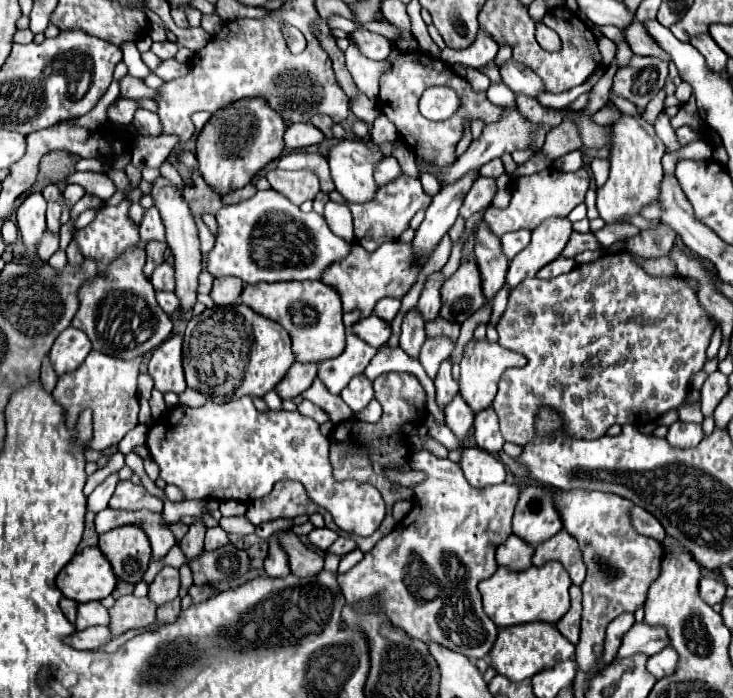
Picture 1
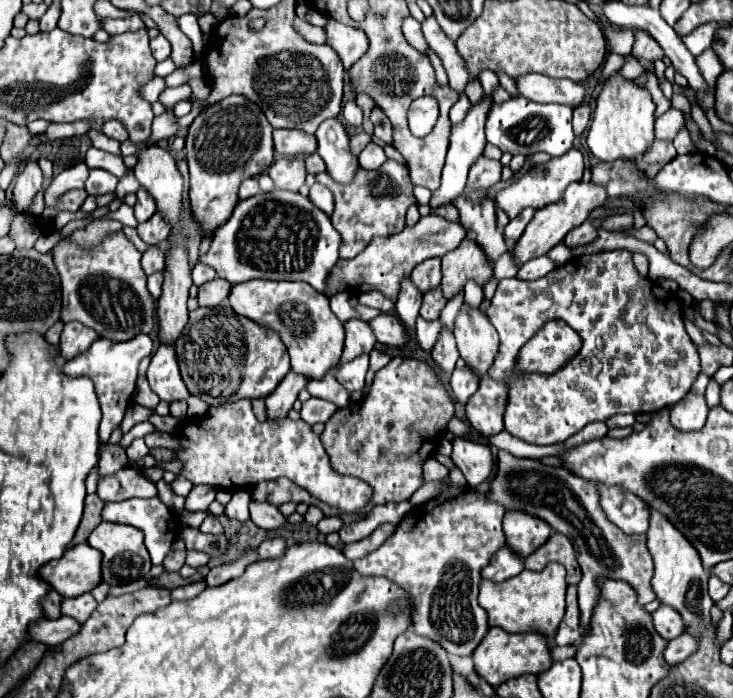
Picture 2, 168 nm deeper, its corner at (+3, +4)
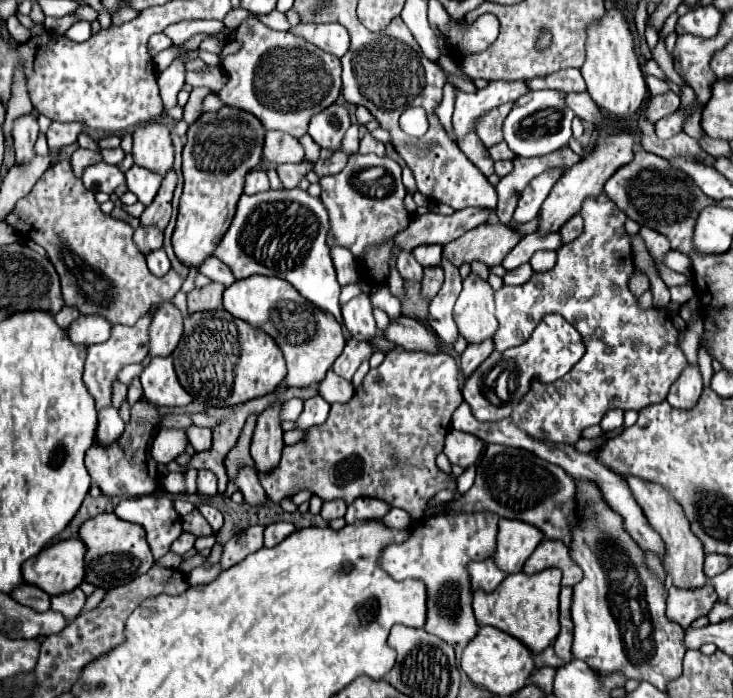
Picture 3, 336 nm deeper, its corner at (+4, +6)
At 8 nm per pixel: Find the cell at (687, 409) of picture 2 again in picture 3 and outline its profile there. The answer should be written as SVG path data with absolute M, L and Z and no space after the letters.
M689 364L679 374L677 382L673 382L673 386L669 388L667 402L675 408L691 408L697 402L697 398L701 396L701 390L703 390L703 380L701 380L699 368Z

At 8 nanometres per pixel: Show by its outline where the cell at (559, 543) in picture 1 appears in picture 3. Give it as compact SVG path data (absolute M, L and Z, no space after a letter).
M543 540L535 552L529 556L529 560L523 566L525 574L537 574L547 568L559 568L563 572L563 582L561 586L575 586L581 578L583 572L577 568L577 564L571 560L567 546L561 540Z

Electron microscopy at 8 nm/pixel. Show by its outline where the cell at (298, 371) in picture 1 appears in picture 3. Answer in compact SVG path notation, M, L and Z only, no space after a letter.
M275 404L261 412L261 416L257 418L257 426L251 440L251 458L259 474L265 474L265 470L273 470L273 466L277 466L281 450L285 446L279 408L281 404Z

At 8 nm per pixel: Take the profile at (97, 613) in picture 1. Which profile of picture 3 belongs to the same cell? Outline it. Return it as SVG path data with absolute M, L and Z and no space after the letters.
M81 588L65 592L61 596L51 596L51 610L63 614L67 620L73 620L85 604L85 594Z

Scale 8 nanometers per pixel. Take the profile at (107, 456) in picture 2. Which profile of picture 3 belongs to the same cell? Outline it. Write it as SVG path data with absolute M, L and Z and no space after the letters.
M109 406L105 410L99 410L99 426L97 426L97 440L101 444L115 442L125 428L125 422L121 420L117 408Z

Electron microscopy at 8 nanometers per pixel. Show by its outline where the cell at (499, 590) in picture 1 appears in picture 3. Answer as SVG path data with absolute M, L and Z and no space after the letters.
M549 568L549 570L537 572L533 576L527 576L523 572L511 574L511 576L505 576L503 582L493 592L477 590L473 594L473 614L475 614L475 620L479 626L493 626L511 636L517 636L519 642L529 646L531 654L539 654L547 646L551 646L559 634L559 590L561 590L561 570L557 570L557 568Z

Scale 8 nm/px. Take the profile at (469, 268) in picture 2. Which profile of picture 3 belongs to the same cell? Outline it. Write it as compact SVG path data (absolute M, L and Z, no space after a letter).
M485 222L465 232L465 236L443 246L443 256L449 258L455 266L473 260L481 260L489 266L497 266L521 238L523 234L509 224Z

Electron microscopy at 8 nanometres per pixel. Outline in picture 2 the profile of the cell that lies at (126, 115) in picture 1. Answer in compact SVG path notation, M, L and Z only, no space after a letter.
M152 78L150 82L142 84L140 86L140 96L146 100L146 102L156 102L158 100L158 94L164 90L164 80L162 78Z

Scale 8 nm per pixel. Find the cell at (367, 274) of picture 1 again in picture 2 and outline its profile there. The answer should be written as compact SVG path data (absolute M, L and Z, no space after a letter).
M428 214L428 216L420 218L420 222L416 226L406 226L402 232L392 234L388 238L374 238L368 244L368 248L364 252L360 252L356 258L352 258L352 260L340 258L338 264L334 264L334 268L326 280L324 294L328 298L332 298L344 286L348 292L354 292L354 294L380 290L388 298L396 300L396 296L400 294L402 280L410 276L414 266L418 266L426 258L442 258L446 252L458 248L458 244L464 240L464 236L466 236L466 232L460 226L460 222L448 222L442 216Z

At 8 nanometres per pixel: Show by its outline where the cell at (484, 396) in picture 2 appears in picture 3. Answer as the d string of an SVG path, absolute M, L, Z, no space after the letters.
M549 314L543 322L533 330L531 338L519 346L513 346L501 354L491 352L489 358L463 380L463 398L471 406L473 416L483 422L497 422L507 418L513 406L529 392L531 380L539 382L555 382L565 376L573 364L581 360L585 346L581 336L573 326L559 314Z

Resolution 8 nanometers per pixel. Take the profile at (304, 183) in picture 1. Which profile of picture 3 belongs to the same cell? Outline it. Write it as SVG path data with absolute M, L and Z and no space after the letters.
M299 162L299 164L279 164L275 170L279 174L279 180L283 182L285 188L295 188L299 180L313 168L309 162Z

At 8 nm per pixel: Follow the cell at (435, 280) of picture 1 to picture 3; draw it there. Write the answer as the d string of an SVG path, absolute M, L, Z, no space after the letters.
M417 246L417 250L413 250L413 254L421 262L421 266L429 268L429 266L441 264L441 250L443 250L443 246Z

